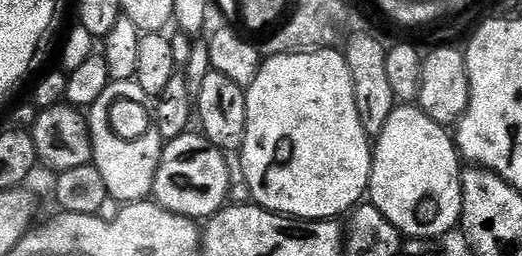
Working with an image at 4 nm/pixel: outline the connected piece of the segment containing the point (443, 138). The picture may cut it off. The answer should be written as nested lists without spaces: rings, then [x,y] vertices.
[[[397,105],[372,144],[368,202],[410,239],[440,240],[461,222],[463,159],[454,136],[417,105]]]

